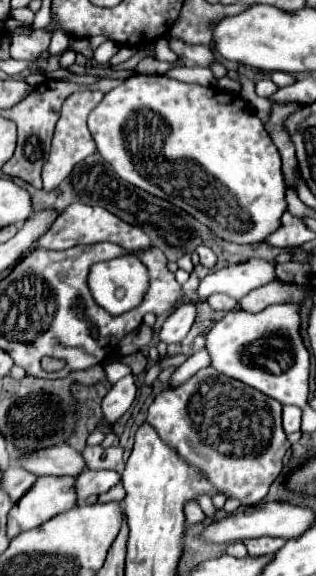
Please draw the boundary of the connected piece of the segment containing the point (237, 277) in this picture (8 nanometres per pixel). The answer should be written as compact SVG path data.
M250 259L240 265L230 265L216 273L204 277L198 285L198 301L206 301L214 293L226 293L240 301L252 289L258 289L270 281L274 281L274 265L262 259Z

